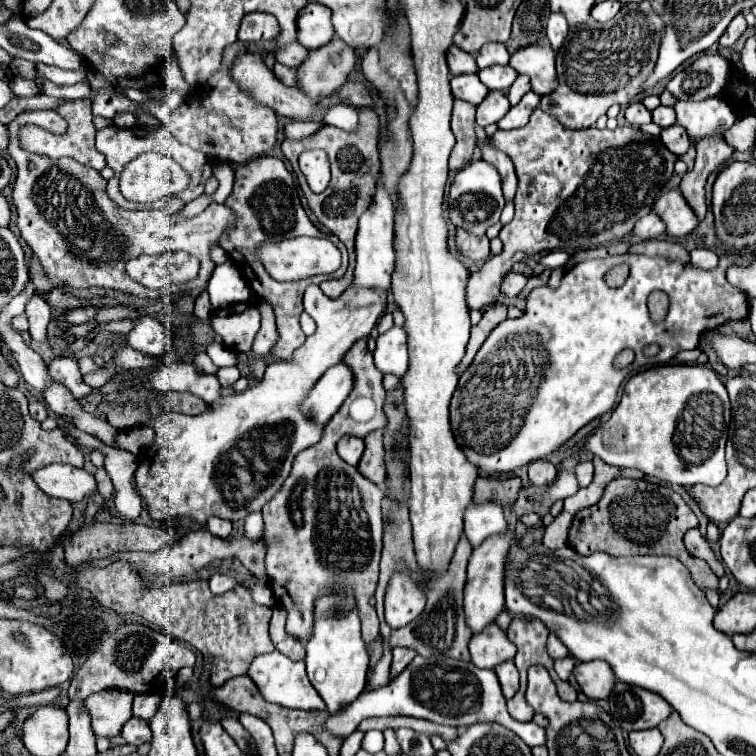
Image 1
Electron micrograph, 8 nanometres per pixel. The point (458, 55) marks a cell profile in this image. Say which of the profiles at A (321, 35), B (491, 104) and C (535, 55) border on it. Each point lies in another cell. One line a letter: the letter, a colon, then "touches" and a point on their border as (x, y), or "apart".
A: apart
B: apart
C: apart

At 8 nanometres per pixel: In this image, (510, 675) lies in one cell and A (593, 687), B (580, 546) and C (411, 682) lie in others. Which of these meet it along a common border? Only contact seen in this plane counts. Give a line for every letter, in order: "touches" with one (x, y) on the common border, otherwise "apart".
A: apart
B: apart
C: touches (500, 685)

